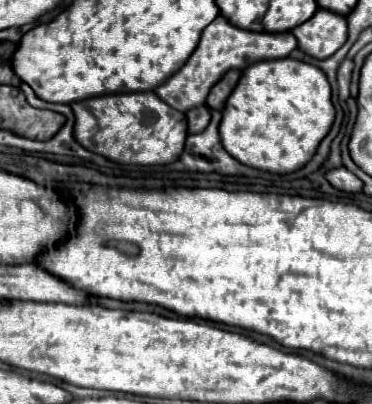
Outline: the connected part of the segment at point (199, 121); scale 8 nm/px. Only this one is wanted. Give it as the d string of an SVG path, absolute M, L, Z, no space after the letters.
M202 105L198 109L190 109L186 113L186 117L188 117L188 131L202 133L206 129L206 125L210 123L210 109L206 105Z

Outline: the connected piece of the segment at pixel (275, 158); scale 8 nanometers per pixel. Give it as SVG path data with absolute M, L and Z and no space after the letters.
M286 57L282 61L260 61L258 65L250 65L250 69L242 71L240 81L234 93L228 97L222 115L222 145L236 161L260 171L284 175L302 169L314 157L320 141L328 135L334 123L336 111L332 105L330 83L326 81L322 69Z

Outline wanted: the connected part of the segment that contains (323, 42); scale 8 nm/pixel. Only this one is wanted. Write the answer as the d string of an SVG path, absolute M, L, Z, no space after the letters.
M318 9L314 17L292 31L298 37L298 47L316 59L326 59L334 55L348 39L346 17L330 13L328 9Z

